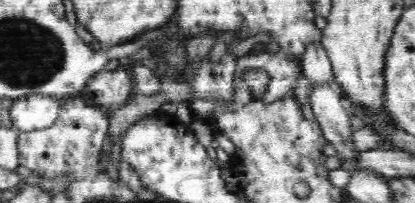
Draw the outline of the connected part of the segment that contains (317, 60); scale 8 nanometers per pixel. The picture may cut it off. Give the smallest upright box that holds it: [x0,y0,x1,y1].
[300,41,334,86]

